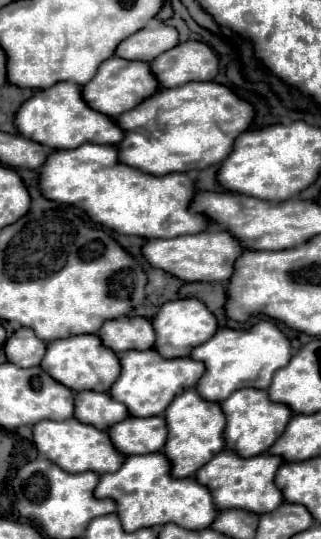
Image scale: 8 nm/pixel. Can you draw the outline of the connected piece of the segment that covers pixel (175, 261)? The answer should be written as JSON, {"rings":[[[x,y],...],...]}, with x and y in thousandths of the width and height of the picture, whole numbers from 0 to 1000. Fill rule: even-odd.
{"rings":[[[623,429],[604,436],[561,436],[530,443],[461,443],[442,455],[449,481],[480,495],[555,514],[567,521],[710,521],[729,484],[760,469],[760,458],[710,429]]]}

